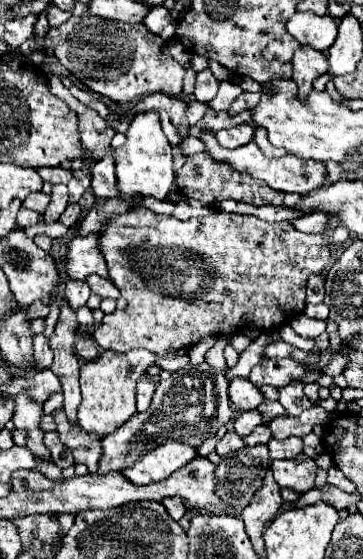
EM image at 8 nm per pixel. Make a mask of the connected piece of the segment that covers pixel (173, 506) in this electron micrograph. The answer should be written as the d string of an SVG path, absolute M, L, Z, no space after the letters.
M165 498L165 500L163 500L163 506L167 508L167 512L171 514L173 520L183 518L185 512L187 512L187 506L185 506L185 502L183 502L181 498Z

